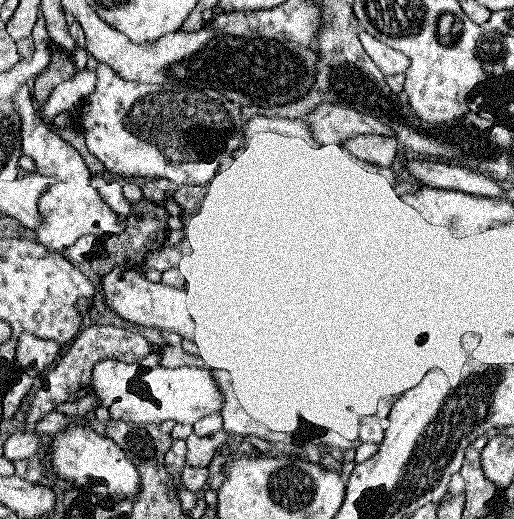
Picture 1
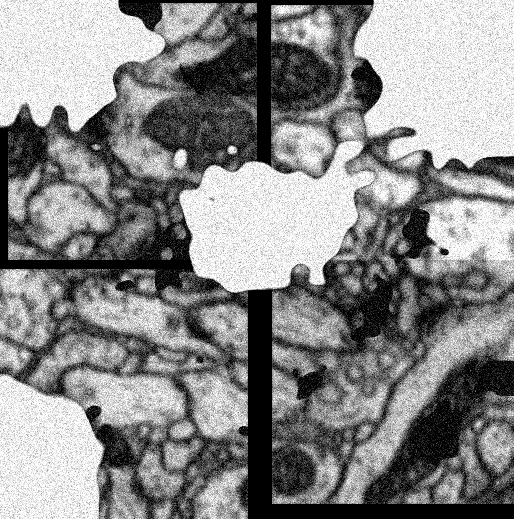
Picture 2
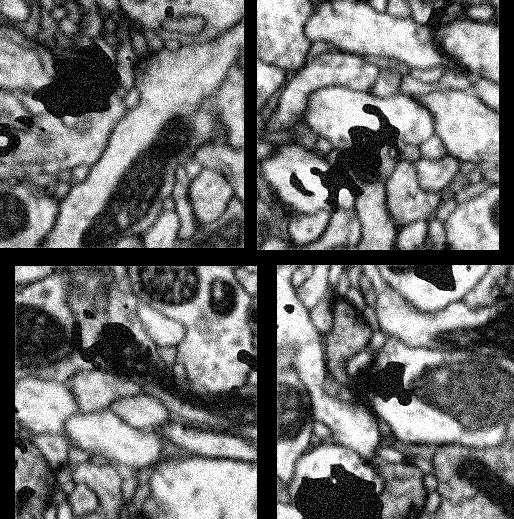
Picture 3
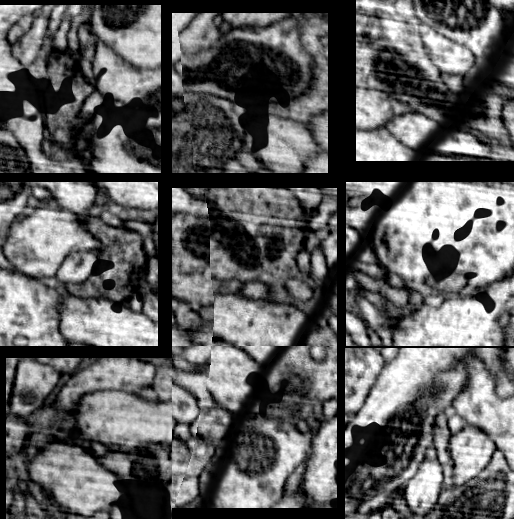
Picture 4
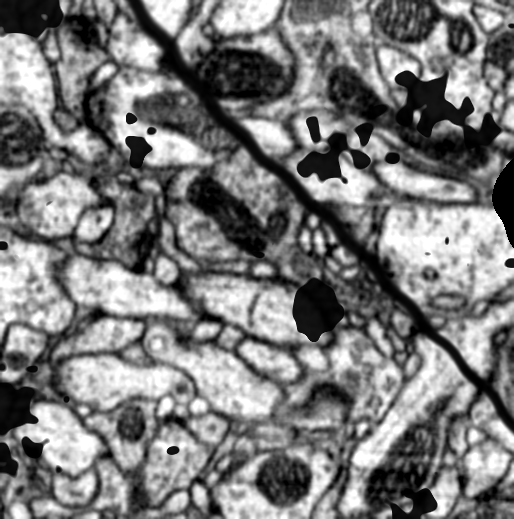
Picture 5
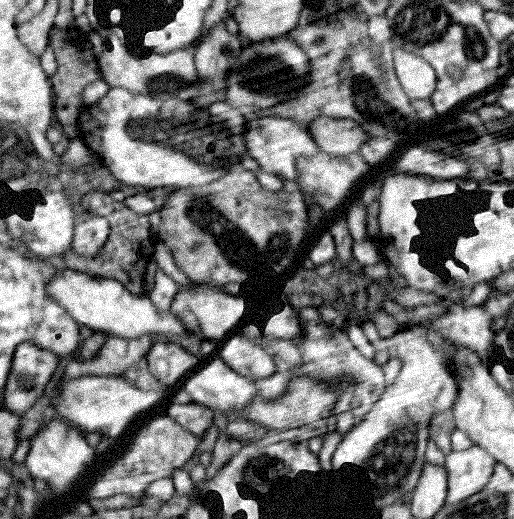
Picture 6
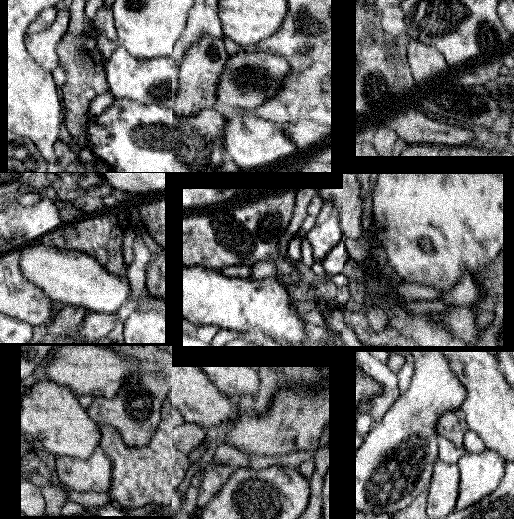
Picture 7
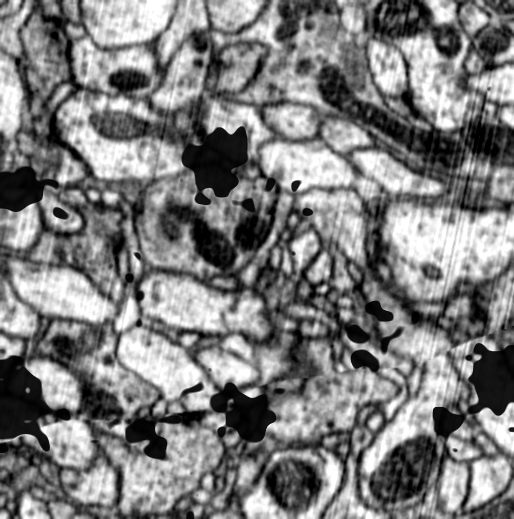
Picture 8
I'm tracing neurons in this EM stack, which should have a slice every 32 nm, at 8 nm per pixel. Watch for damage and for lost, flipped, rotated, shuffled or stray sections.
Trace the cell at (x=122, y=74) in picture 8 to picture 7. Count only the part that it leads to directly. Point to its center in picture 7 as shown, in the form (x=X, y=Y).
(x=169, y=81)

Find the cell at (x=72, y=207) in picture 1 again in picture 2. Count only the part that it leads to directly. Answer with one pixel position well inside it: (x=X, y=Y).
(x=60, y=211)

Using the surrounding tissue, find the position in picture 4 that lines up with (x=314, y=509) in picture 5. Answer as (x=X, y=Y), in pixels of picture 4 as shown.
(x=285, y=482)

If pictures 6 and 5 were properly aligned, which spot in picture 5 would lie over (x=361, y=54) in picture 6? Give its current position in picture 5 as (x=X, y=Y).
(x=342, y=47)

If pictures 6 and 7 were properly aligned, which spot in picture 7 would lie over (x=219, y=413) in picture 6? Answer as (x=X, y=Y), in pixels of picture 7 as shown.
(x=210, y=435)

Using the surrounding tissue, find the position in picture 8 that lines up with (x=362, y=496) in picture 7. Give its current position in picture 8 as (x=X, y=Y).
(x=371, y=493)

